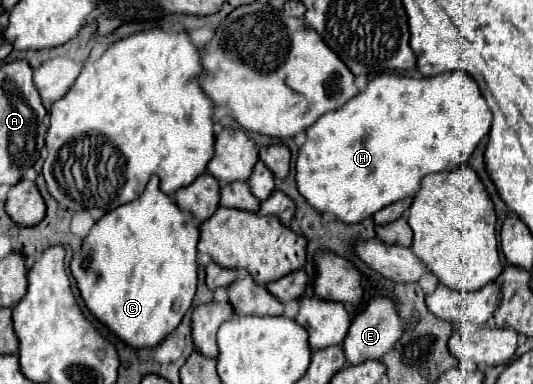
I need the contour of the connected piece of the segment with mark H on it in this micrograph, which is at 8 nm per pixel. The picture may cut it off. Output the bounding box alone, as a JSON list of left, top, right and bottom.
[296,71,492,223]

